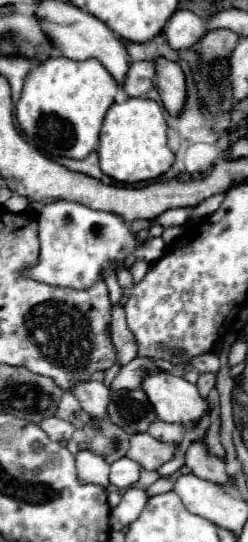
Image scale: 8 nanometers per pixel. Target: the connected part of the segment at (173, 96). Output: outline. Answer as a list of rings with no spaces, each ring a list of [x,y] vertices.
[[[156,58],[156,90],[162,96],[164,108],[170,114],[180,114],[186,98],[186,76],[176,62],[166,58]]]

